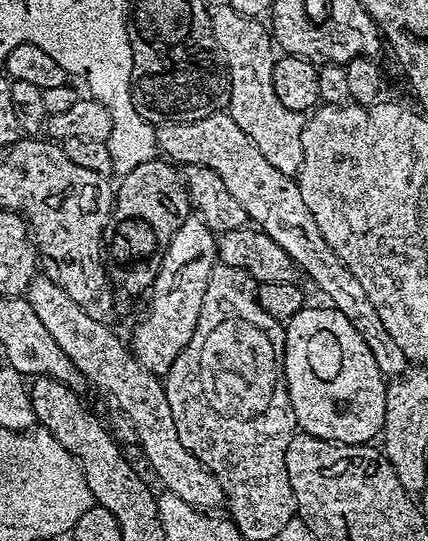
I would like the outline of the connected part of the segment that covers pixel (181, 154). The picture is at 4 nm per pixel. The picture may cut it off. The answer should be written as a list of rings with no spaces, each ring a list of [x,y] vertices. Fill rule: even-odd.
[[[214,110],[208,116],[198,120],[167,120],[158,123],[155,131],[157,146],[162,157],[170,156],[178,166],[205,164],[211,170],[215,170],[215,174],[219,174],[219,178],[223,178],[223,186],[227,186],[227,190],[231,190],[231,194],[235,194],[235,199],[239,202],[239,206],[243,206],[246,217],[260,231],[266,232],[294,260],[300,271],[302,268],[333,299],[330,300],[332,307],[341,312],[351,322],[351,326],[359,331],[360,338],[367,342],[367,350],[371,350],[382,376],[393,378],[406,371],[407,356],[395,344],[394,339],[379,320],[378,311],[371,306],[371,301],[367,298],[364,284],[351,274],[351,270],[337,257],[335,250],[327,242],[327,238],[323,238],[311,210],[307,210],[307,202],[303,202],[303,194],[293,176],[275,170],[275,166],[271,166],[271,162],[267,162],[267,158],[263,158],[263,154],[259,154],[259,150],[253,145],[251,138],[247,138],[247,134],[243,134],[243,130],[239,130],[239,126],[235,126],[233,119],[221,110]]]

